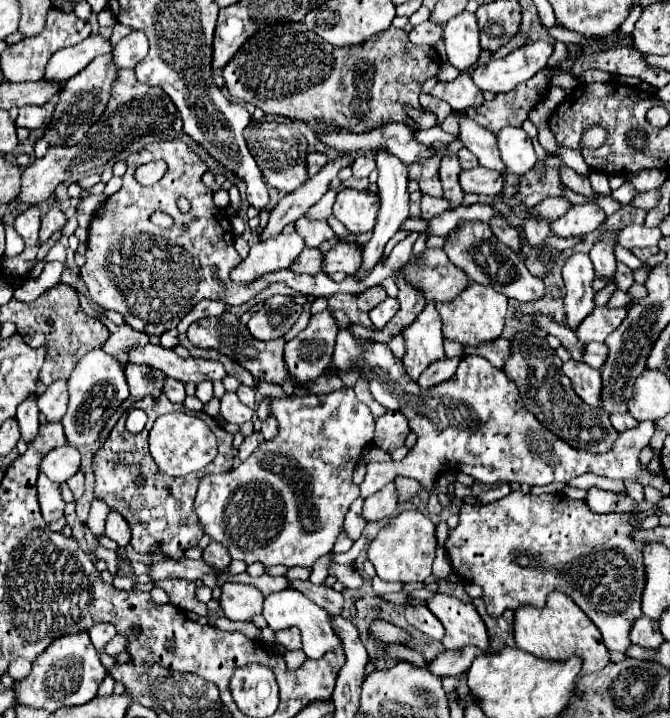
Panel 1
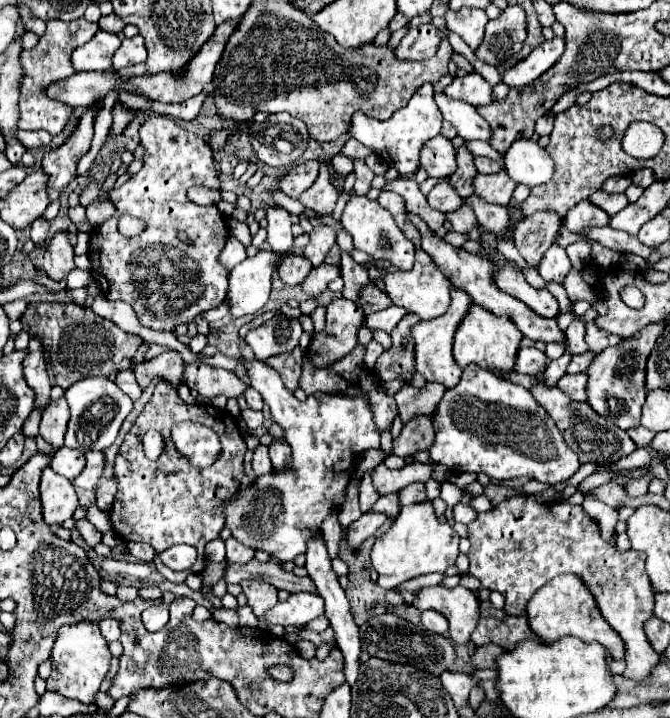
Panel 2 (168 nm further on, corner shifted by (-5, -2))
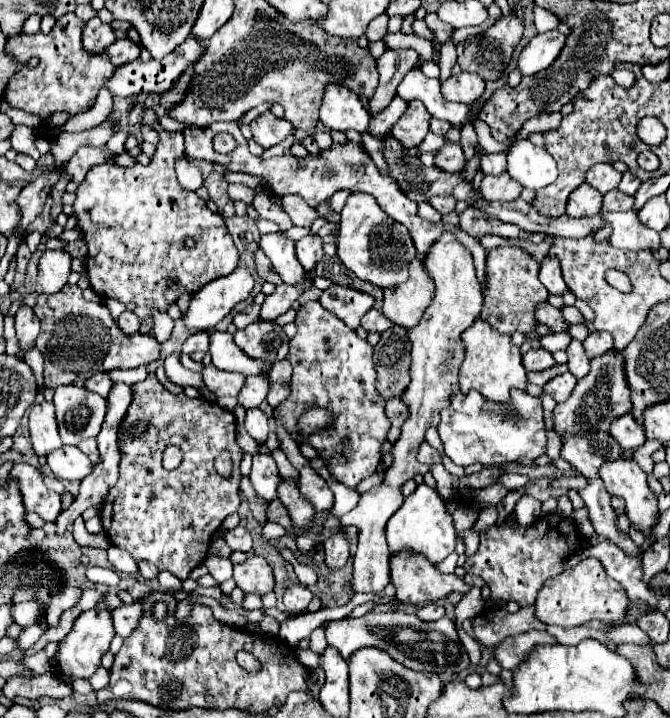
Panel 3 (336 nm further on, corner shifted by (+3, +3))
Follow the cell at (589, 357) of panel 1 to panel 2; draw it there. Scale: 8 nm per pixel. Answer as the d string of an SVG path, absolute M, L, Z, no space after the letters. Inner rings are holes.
M592 351L590 353L584 353L584 355L574 355L566 373L584 373L592 359L594 359L594 353Z

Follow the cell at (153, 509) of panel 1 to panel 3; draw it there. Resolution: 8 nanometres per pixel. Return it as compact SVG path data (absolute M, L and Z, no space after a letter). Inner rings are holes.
M154 372L146 376L144 382L134 384L134 400L130 410L126 412L126 420L118 432L120 444L120 478L116 486L108 492L102 508L100 518L106 536L114 546L126 548L134 560L148 560L158 570L168 570L176 578L186 580L192 568L200 566L208 556L208 548L212 542L212 534L220 528L220 522L238 510L240 496L240 458L242 448L234 440L236 436L236 418L230 410L220 408L216 402L208 402L204 398L188 398L186 394L172 394L166 390ZM166 446L180 446L184 452L182 464L176 470L162 468L162 452ZM222 450L228 450L232 456L232 476L222 478L214 468L214 458Z

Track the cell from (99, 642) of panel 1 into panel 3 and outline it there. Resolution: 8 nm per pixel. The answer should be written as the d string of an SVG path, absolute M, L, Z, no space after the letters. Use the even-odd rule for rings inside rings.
M134 602L130 606L120 606L120 608L112 610L114 632L122 638L130 636L132 630L136 628L136 622L140 616L142 616L142 602Z

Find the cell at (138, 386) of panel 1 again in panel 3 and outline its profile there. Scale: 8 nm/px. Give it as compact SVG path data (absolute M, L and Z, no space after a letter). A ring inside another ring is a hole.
M98 372L98 374L94 374L92 378L86 380L84 388L86 388L86 390L92 390L92 392L96 392L96 394L102 394L102 396L106 398L108 392L110 392L110 388L112 388L112 380L110 380L108 372Z

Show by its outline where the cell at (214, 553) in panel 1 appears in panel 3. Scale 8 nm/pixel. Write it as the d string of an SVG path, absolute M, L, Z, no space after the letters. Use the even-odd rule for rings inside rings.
M242 526L226 532L226 534L224 534L224 540L226 540L226 544L228 544L232 550L240 550L240 552L250 552L250 550L252 550L252 536L250 536L248 530L242 528Z

